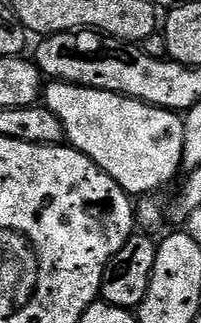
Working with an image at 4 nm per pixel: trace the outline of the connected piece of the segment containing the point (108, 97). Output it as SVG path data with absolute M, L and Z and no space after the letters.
M61 81L45 84L44 105L60 117L69 146L83 151L131 197L158 193L154 191L168 186L178 171L183 170L184 125L179 112L153 107L151 103L117 95L115 91L101 91Z

